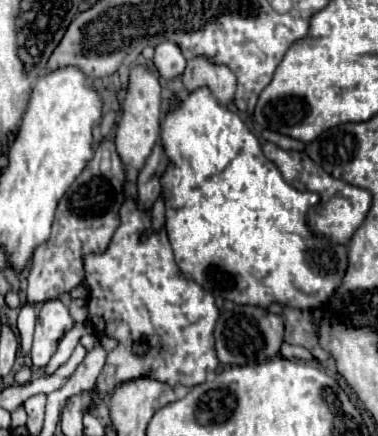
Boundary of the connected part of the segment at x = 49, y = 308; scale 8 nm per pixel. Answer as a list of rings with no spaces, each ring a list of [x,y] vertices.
[[[49,300],[41,306],[37,314],[35,340],[31,350],[31,362],[35,368],[47,366],[49,358],[57,350],[57,342],[71,328],[73,328],[73,318],[69,314],[69,308],[61,300]]]

